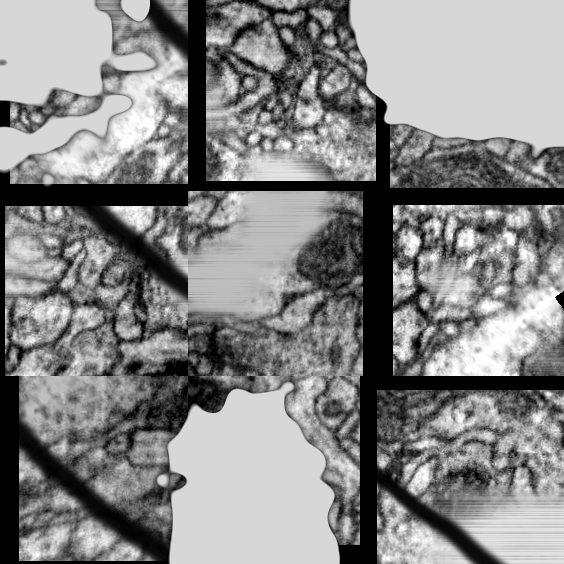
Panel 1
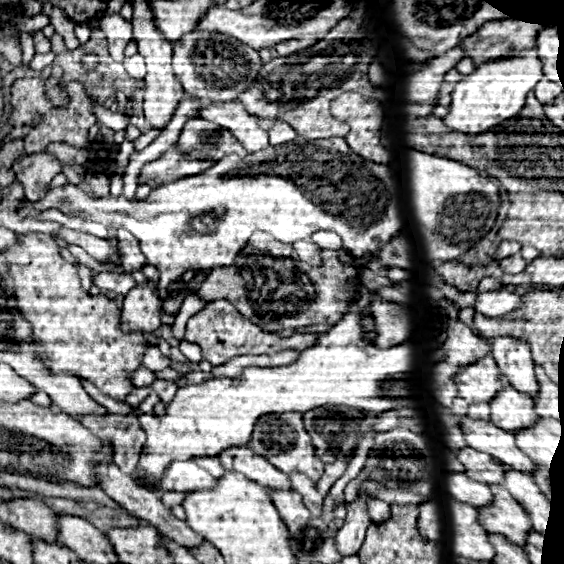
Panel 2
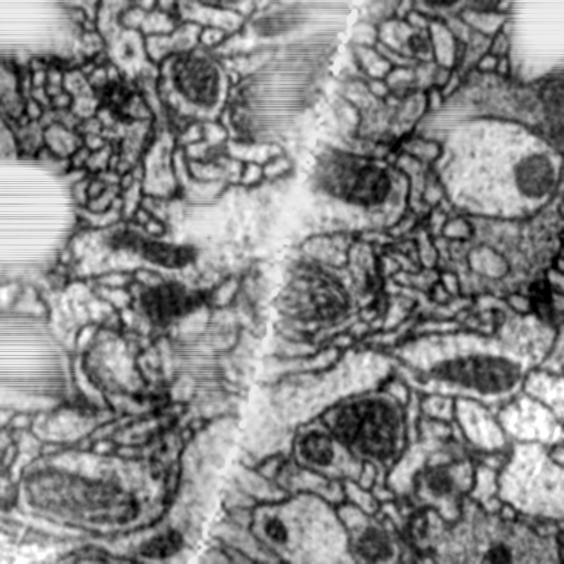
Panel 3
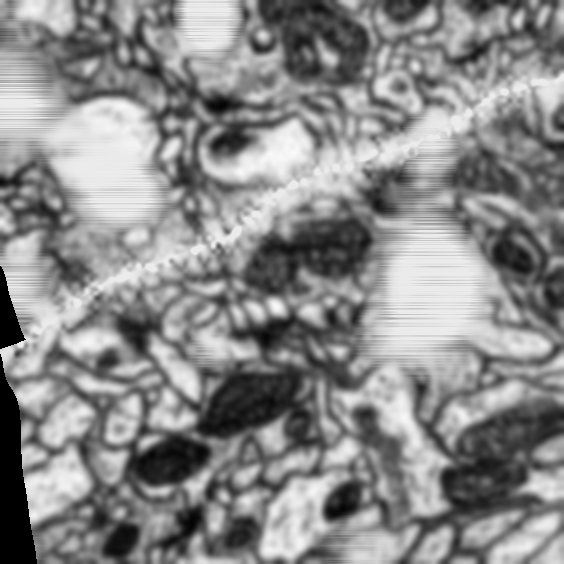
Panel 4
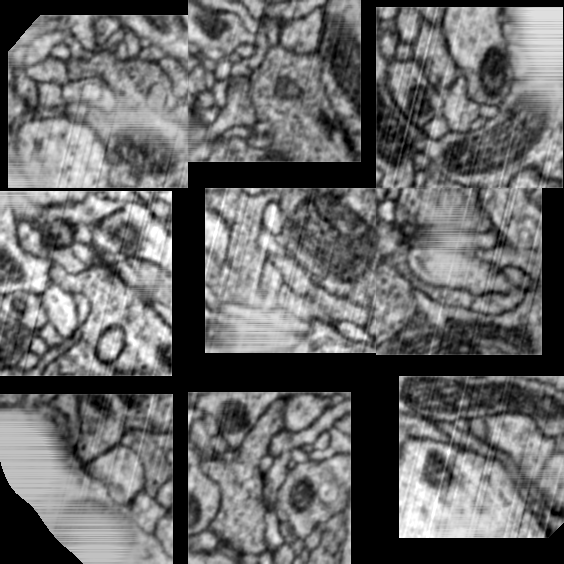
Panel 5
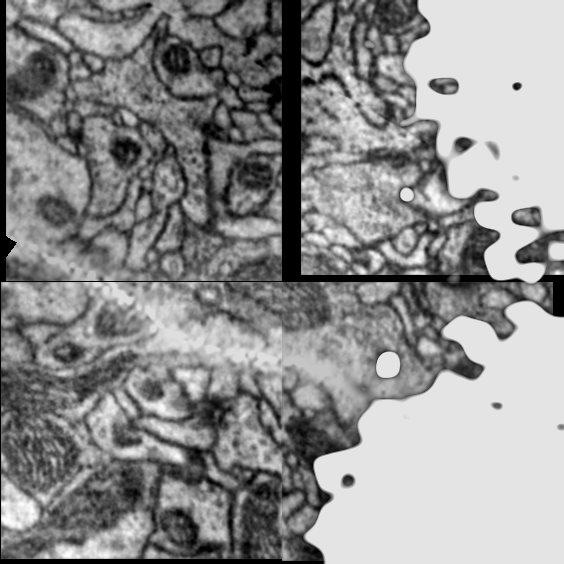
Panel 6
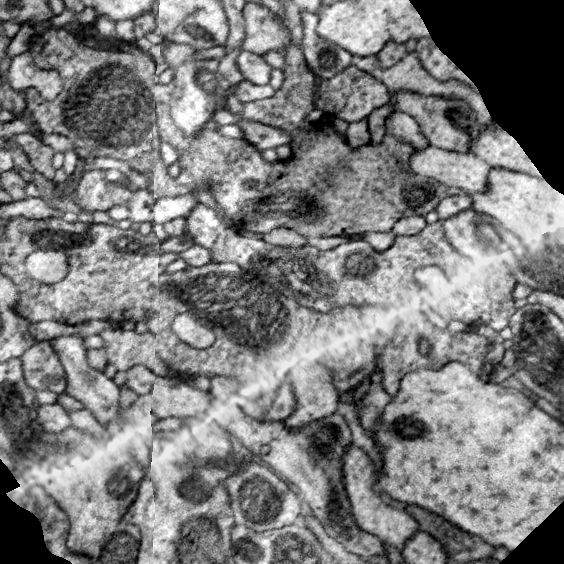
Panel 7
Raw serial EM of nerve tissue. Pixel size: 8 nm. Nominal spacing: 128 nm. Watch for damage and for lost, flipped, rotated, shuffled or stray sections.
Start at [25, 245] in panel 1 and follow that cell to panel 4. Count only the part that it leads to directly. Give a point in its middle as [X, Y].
[19, 251]

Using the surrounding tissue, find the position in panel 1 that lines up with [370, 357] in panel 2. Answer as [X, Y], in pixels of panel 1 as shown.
[383, 535]

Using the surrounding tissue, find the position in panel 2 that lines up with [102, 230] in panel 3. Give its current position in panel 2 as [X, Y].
[89, 194]

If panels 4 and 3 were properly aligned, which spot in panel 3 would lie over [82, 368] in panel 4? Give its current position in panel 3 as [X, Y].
[526, 385]

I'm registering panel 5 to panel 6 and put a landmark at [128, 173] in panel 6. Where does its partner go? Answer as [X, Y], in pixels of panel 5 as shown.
[309, 471]

